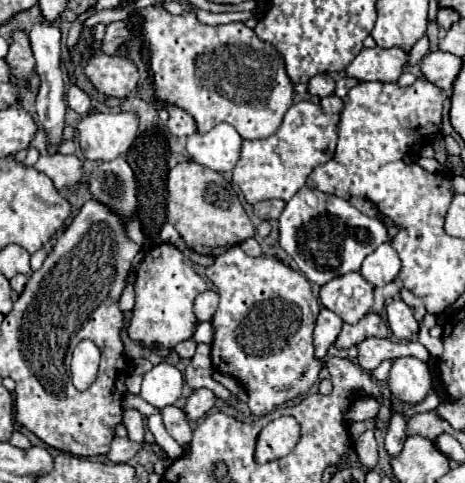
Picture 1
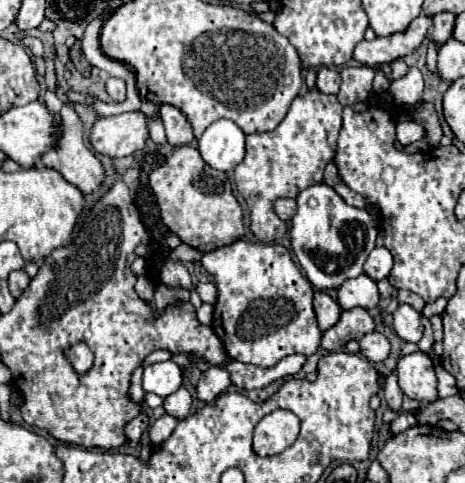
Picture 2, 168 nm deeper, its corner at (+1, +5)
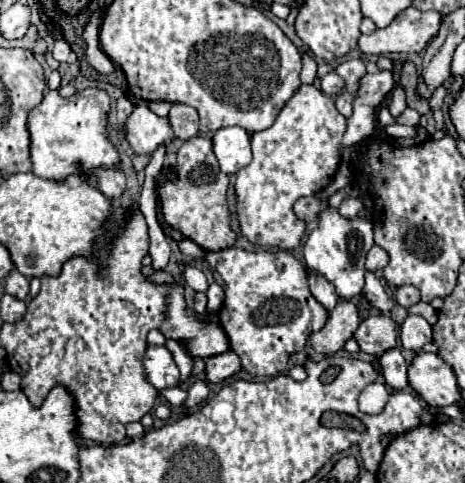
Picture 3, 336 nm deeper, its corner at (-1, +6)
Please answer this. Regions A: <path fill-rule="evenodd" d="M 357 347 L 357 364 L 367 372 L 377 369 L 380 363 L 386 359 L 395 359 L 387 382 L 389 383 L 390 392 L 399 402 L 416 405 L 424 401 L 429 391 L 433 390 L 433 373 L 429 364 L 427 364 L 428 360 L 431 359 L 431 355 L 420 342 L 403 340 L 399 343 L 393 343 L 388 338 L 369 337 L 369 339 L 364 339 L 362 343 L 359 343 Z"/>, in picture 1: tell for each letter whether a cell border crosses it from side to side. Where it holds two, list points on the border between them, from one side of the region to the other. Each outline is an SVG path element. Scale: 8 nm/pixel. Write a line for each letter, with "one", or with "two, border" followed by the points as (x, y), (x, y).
A: two, border (395, 360), (402, 355), (411, 355), (426, 362)

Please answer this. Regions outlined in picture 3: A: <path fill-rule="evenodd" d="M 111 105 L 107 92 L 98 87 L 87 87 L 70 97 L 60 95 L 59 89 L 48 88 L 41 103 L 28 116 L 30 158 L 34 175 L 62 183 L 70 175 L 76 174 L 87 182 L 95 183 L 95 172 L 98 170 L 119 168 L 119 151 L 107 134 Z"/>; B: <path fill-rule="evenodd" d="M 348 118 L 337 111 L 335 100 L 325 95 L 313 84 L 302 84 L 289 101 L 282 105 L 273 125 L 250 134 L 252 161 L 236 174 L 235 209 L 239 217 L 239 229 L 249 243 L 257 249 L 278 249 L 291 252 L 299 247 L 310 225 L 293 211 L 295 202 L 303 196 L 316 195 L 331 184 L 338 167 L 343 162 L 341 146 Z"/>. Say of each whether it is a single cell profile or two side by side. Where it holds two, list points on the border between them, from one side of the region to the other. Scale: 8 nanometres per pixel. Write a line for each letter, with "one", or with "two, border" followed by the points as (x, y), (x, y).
A: one
B: one

